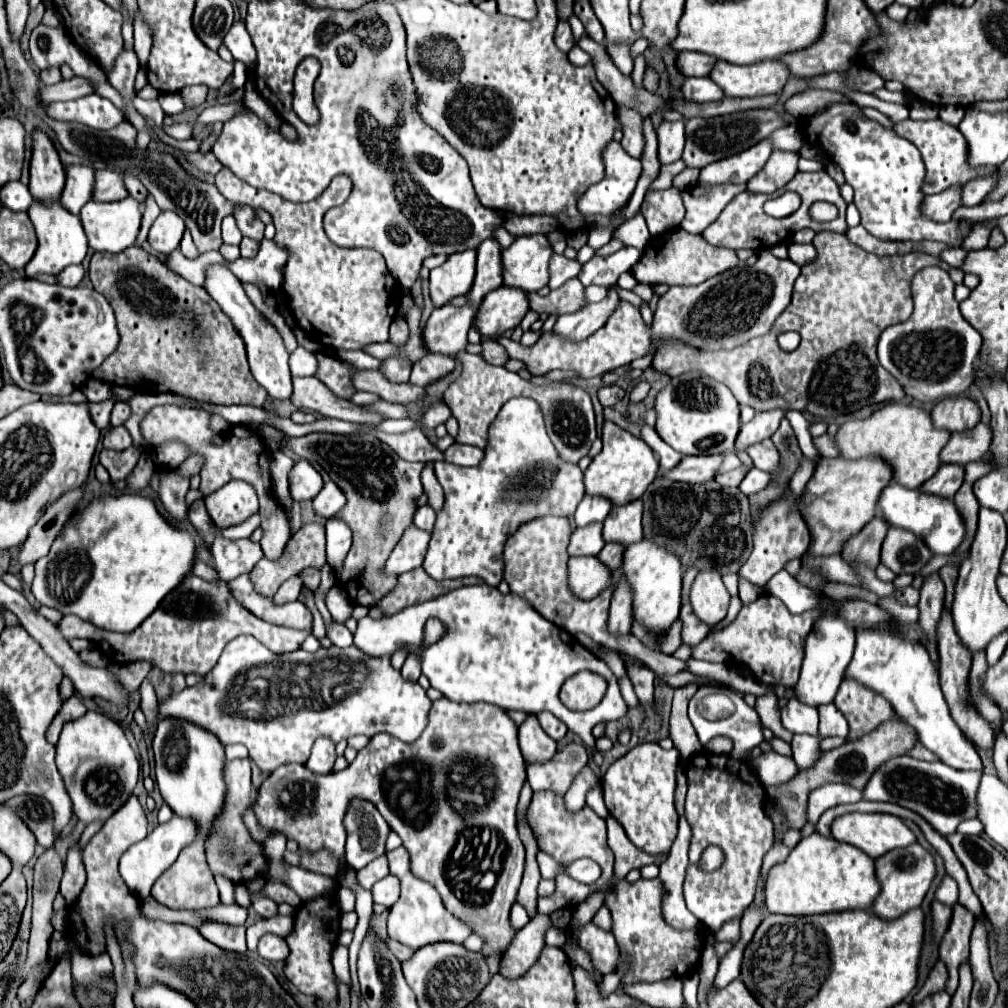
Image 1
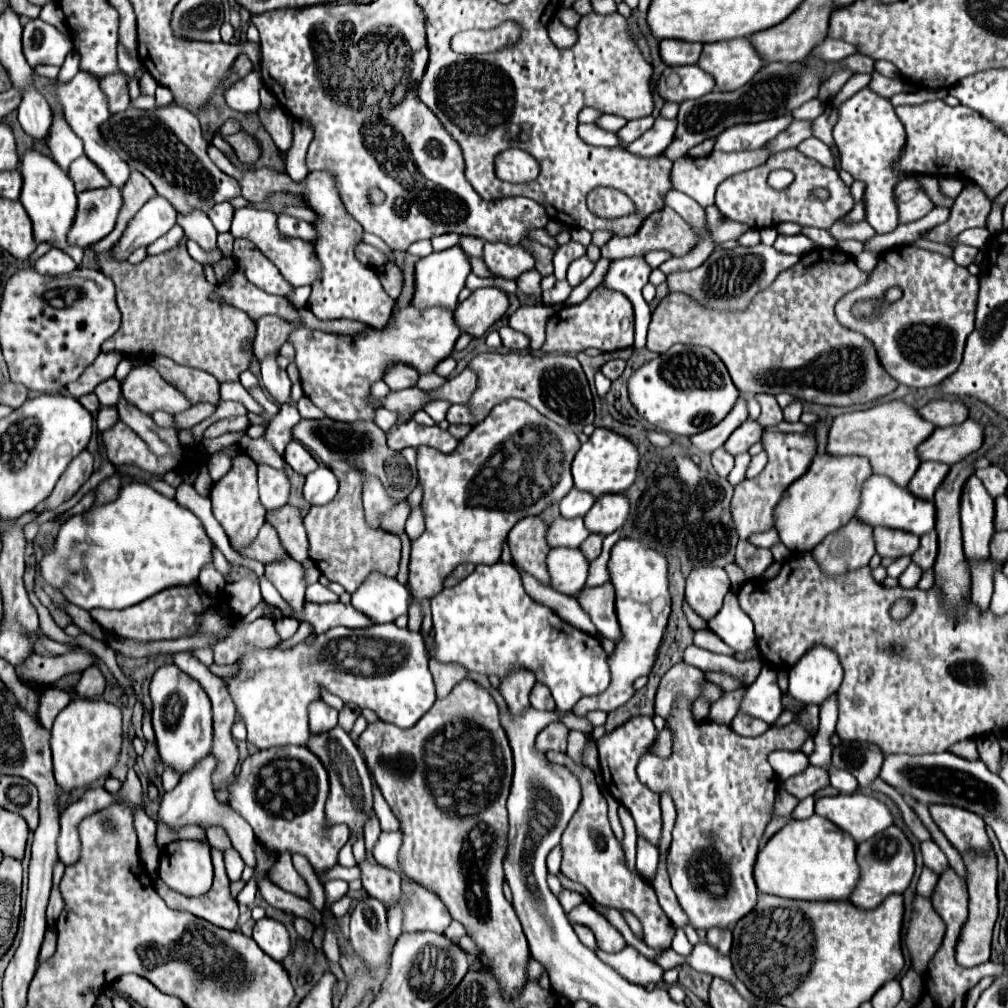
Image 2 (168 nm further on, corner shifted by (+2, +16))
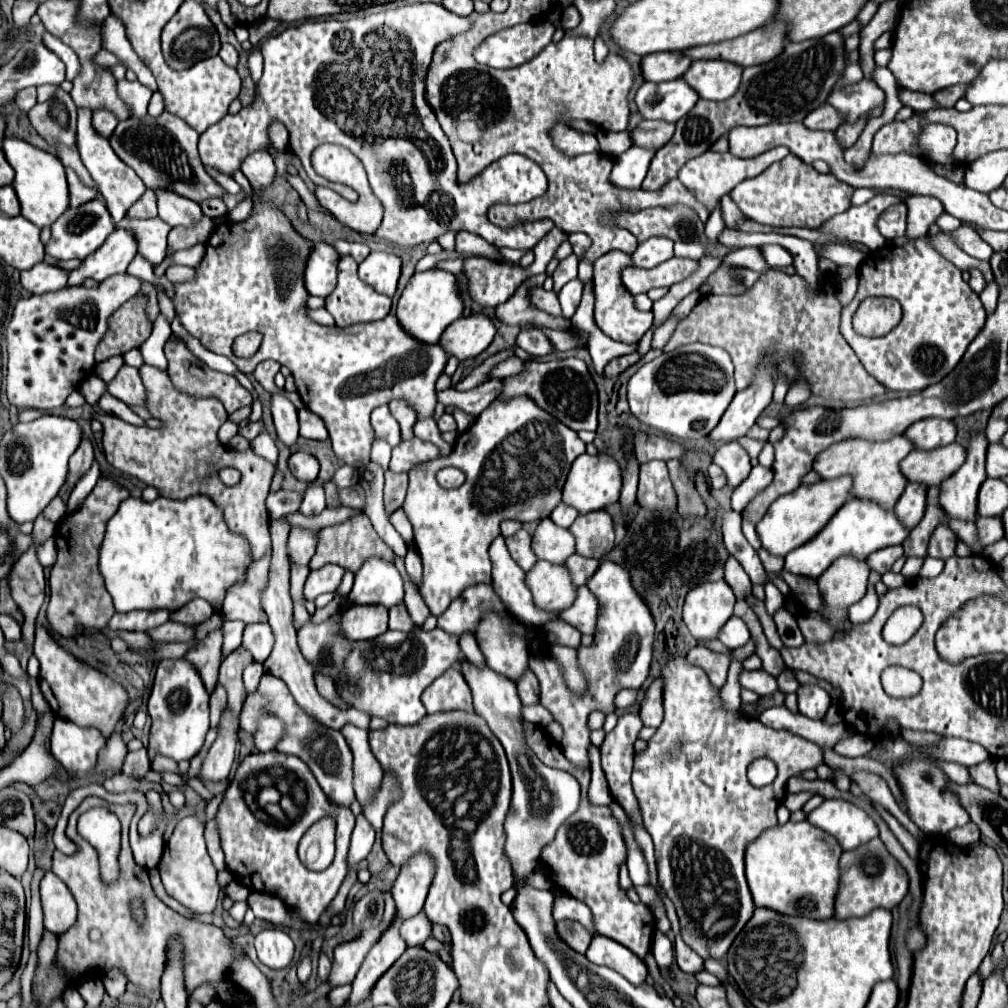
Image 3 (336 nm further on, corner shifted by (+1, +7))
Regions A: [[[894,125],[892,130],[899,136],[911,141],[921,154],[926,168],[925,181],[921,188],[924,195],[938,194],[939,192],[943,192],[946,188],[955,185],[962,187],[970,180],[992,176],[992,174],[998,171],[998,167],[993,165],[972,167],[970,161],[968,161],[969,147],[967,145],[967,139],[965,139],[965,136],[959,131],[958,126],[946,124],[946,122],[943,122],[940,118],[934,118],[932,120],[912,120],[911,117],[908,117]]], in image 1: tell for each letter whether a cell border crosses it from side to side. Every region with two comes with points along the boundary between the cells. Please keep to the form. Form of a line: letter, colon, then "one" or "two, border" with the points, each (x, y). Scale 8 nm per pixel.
A: one

